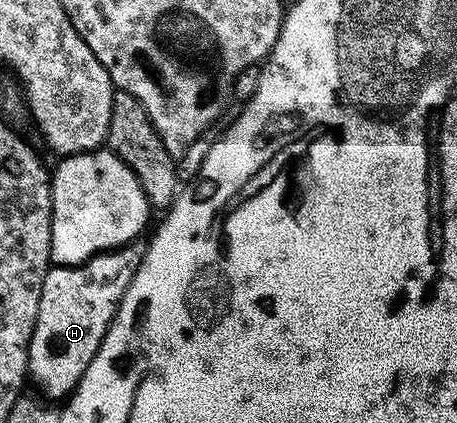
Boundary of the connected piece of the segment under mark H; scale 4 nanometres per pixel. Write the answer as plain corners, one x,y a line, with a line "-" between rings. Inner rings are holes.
139,238
125,247
90,257
85,263
49,266
28,346
28,375
45,400
64,401
76,390
90,361
94,361
147,248
147,242

